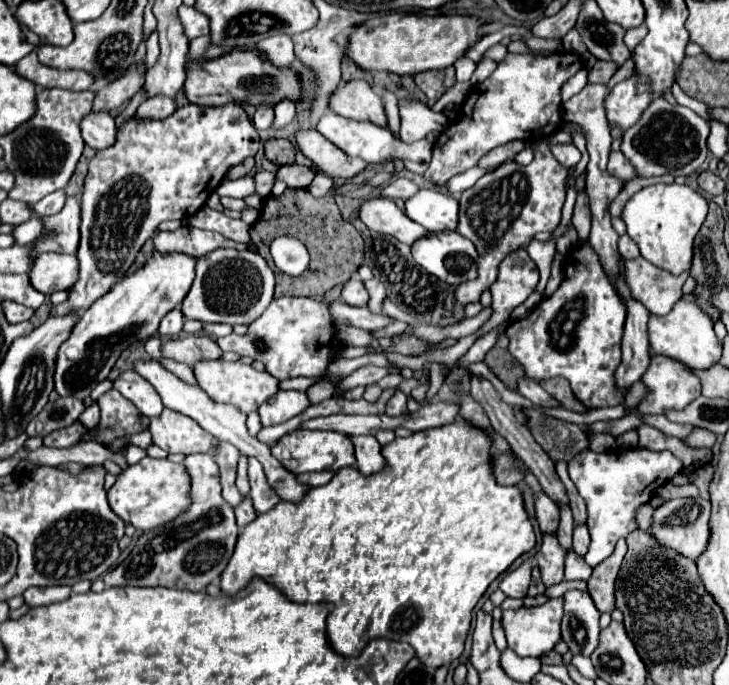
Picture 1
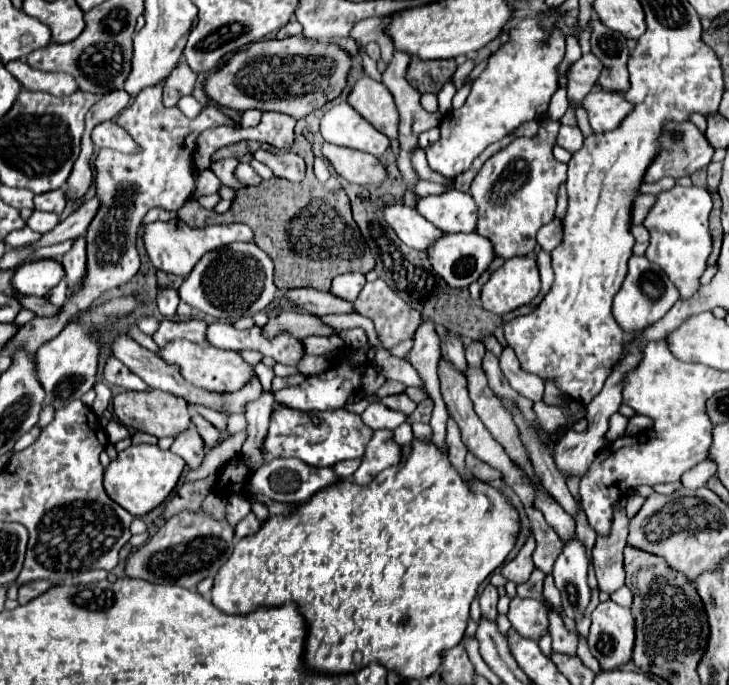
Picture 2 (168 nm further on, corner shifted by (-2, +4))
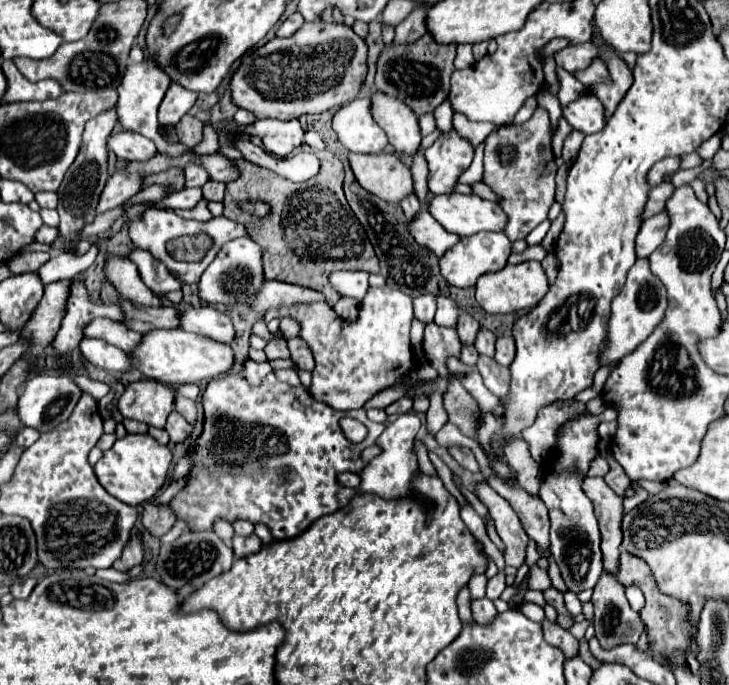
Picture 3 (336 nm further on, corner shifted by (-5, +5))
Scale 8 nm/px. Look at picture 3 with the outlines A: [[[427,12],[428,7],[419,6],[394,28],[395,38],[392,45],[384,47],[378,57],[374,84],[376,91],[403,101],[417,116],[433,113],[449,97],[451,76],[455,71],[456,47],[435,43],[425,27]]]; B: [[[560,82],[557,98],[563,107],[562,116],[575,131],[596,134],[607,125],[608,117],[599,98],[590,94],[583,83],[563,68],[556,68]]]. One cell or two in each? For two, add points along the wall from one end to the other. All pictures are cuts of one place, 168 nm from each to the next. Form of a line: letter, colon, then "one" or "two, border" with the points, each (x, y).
A: two, border (426, 33), (414, 42), (406, 45), (392, 45)
B: two, border (588, 92), (585, 92), (563, 107)

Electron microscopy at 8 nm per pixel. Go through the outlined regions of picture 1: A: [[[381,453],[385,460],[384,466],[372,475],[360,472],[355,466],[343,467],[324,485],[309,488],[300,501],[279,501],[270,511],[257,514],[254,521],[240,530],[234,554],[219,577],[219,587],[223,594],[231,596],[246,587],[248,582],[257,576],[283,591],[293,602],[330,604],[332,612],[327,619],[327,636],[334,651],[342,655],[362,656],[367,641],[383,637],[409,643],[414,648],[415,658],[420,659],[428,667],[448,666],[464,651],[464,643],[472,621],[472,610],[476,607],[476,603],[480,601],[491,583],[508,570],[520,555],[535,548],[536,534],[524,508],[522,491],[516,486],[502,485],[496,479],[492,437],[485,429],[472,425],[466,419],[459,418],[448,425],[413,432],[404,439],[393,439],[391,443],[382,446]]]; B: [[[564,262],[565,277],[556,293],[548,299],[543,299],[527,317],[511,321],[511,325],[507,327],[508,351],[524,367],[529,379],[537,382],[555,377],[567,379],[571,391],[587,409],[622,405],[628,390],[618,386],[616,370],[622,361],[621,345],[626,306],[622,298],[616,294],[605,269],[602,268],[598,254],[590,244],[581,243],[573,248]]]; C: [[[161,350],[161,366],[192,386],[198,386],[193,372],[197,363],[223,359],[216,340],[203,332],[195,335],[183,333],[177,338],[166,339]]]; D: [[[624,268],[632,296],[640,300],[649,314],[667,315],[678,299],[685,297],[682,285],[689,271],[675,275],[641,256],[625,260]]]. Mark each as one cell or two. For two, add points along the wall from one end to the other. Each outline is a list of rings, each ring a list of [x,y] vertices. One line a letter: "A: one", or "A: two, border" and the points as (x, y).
A: one
B: one
C: two, border (163, 358), (171, 358), (177, 362), (183, 362), (192, 369)
D: one

